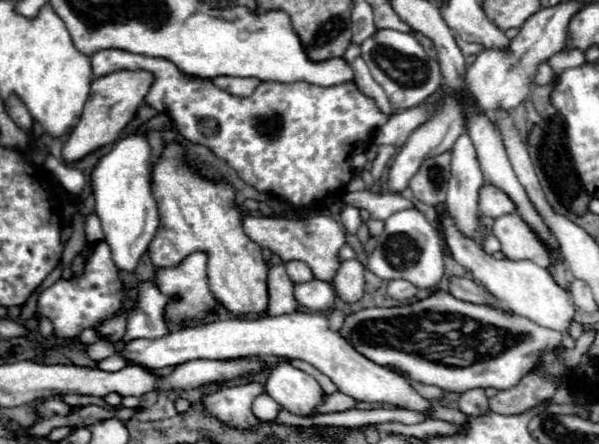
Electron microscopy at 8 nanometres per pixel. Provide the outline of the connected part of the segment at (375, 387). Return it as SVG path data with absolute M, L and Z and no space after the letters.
M296 310L282 316L258 316L258 318L228 318L216 320L200 326L184 326L170 330L162 338L154 340L132 340L126 344L122 356L126 360L140 362L152 370L178 366L190 360L234 360L234 358L264 358L264 356L282 356L282 358L300 358L310 362L322 374L332 378L340 392L354 396L362 402L380 402L394 404L408 410L428 410L430 402L422 398L402 376L392 370L366 360L354 346L330 330L328 314L324 312L304 312Z

